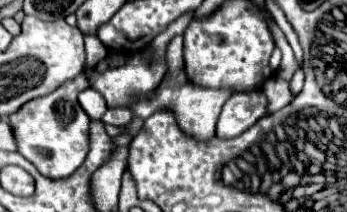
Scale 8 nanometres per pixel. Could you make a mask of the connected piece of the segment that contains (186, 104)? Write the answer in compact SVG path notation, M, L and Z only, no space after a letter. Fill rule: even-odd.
M175 36L166 46L166 74L162 82L156 86L156 90L150 90L148 94L136 94L130 106L118 106L108 108L108 112L102 116L104 124L114 126L126 126L132 116L148 118L158 110L170 110L176 116L176 124L180 126L182 134L188 138L196 138L198 142L210 142L214 138L214 126L220 114L222 104L230 98L228 90L206 90L198 88L188 82L186 78L184 57L183 57L183 36Z

